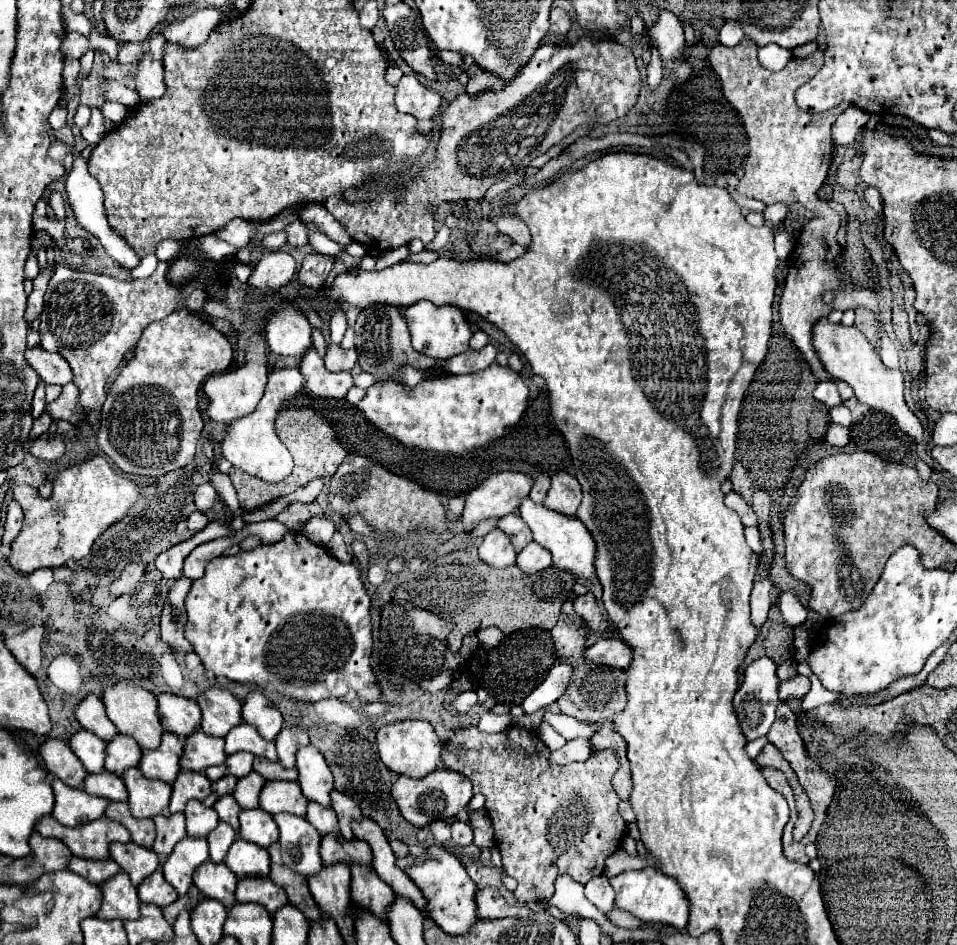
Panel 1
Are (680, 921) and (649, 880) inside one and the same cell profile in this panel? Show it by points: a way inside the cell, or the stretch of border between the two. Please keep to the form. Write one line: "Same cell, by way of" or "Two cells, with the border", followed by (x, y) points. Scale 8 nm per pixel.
Same cell, by way of (678, 901), (658, 879)

